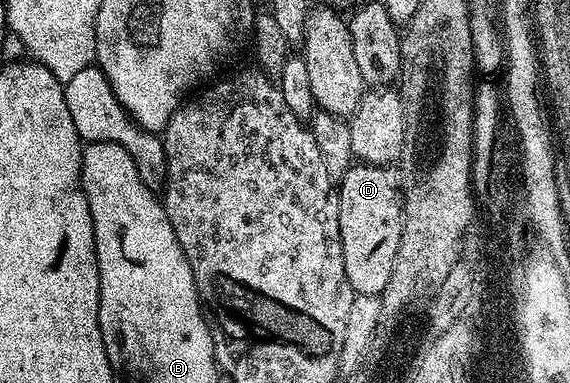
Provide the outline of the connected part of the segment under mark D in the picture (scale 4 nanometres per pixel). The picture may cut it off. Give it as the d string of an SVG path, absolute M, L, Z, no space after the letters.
M359 161L351 164L337 187L340 236L344 248L346 279L355 294L380 292L385 288L400 248L403 226L403 180L393 165Z

